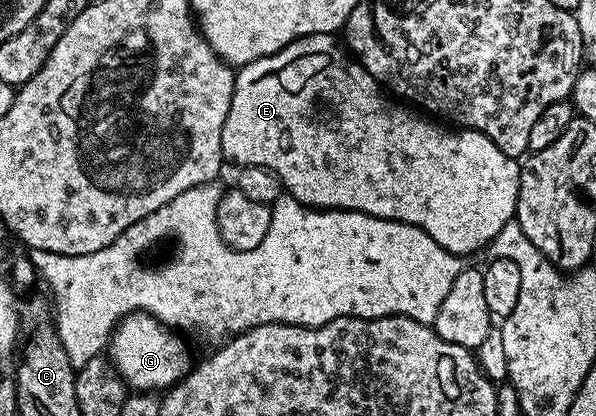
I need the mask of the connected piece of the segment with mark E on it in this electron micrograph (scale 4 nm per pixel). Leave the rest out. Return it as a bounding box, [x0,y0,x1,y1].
[222,33,521,255]

